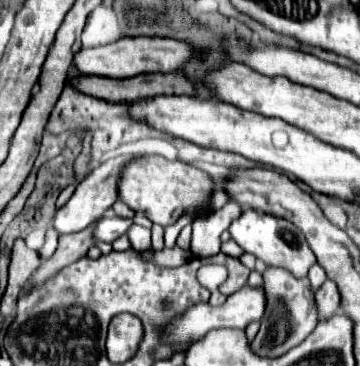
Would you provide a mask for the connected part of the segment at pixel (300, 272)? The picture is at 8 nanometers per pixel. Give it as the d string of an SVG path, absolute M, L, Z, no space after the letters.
M247 209L247 211L243 211L243 215L237 221L231 223L229 233L247 253L253 253L267 267L287 269L289 273L293 273L299 279L307 277L307 271L311 269L311 265L317 263L317 257L309 249L303 233L291 221L283 221L281 217L271 217L271 215L261 217L259 211Z

